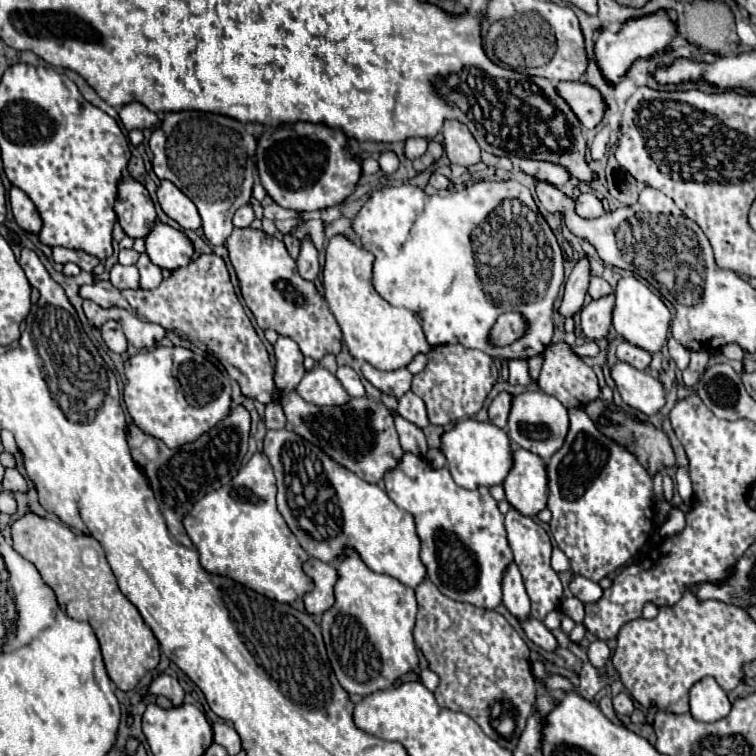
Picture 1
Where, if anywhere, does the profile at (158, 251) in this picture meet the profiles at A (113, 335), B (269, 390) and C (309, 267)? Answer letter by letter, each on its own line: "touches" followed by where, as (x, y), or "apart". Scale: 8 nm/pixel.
A: apart
B: touches (182, 266)
C: apart

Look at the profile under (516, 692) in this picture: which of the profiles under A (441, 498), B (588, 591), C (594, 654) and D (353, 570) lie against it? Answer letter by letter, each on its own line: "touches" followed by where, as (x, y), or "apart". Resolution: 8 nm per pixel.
A: touches (456, 599)
B: apart
C: apart
D: touches (415, 620)

